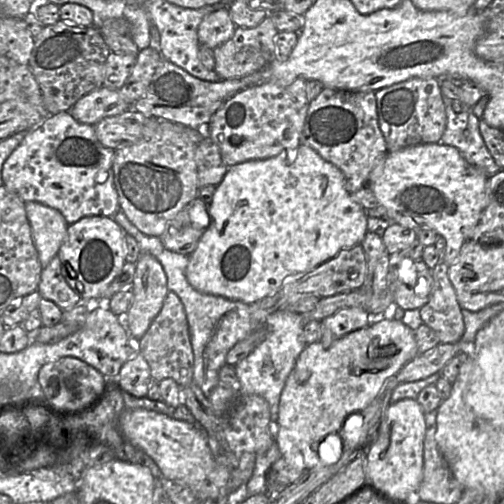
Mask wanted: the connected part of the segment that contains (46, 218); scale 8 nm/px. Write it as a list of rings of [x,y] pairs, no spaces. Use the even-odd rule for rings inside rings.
[[[25,202],[25,211],[39,262],[44,268],[57,255],[69,224],[58,210],[39,202]]]

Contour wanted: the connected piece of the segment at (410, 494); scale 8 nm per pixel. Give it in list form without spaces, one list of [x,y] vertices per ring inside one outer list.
[[[406,398],[389,404],[374,440],[365,451],[367,484],[390,497],[408,501],[417,498],[417,490],[423,478],[424,415],[416,399]]]

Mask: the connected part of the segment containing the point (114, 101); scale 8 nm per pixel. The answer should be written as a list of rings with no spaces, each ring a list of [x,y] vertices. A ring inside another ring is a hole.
[[[103,86],[82,96],[70,109],[70,115],[80,123],[95,125],[106,117],[125,112],[130,107],[119,90]]]

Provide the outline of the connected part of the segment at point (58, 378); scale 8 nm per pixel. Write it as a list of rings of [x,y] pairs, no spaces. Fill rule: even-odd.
[[[63,357],[42,366],[39,384],[49,409],[60,414],[76,413],[91,407],[108,388],[107,379],[98,370],[75,357]]]

